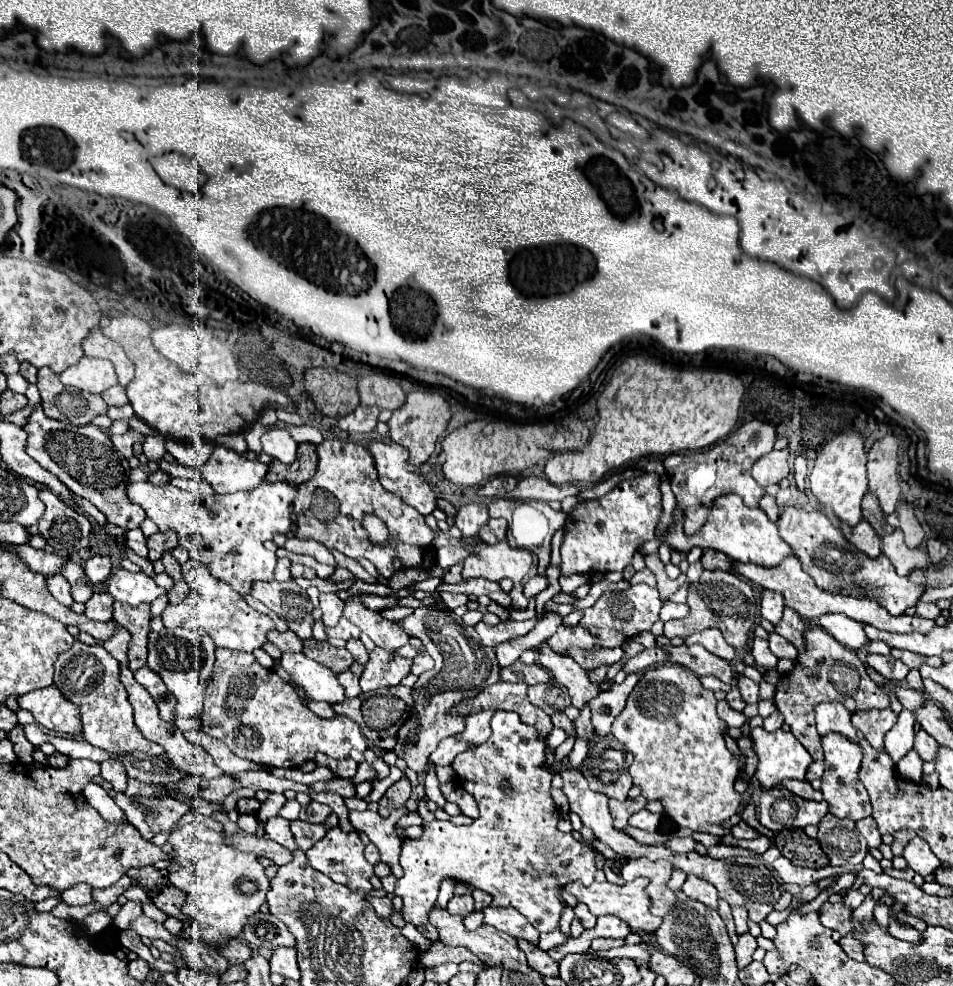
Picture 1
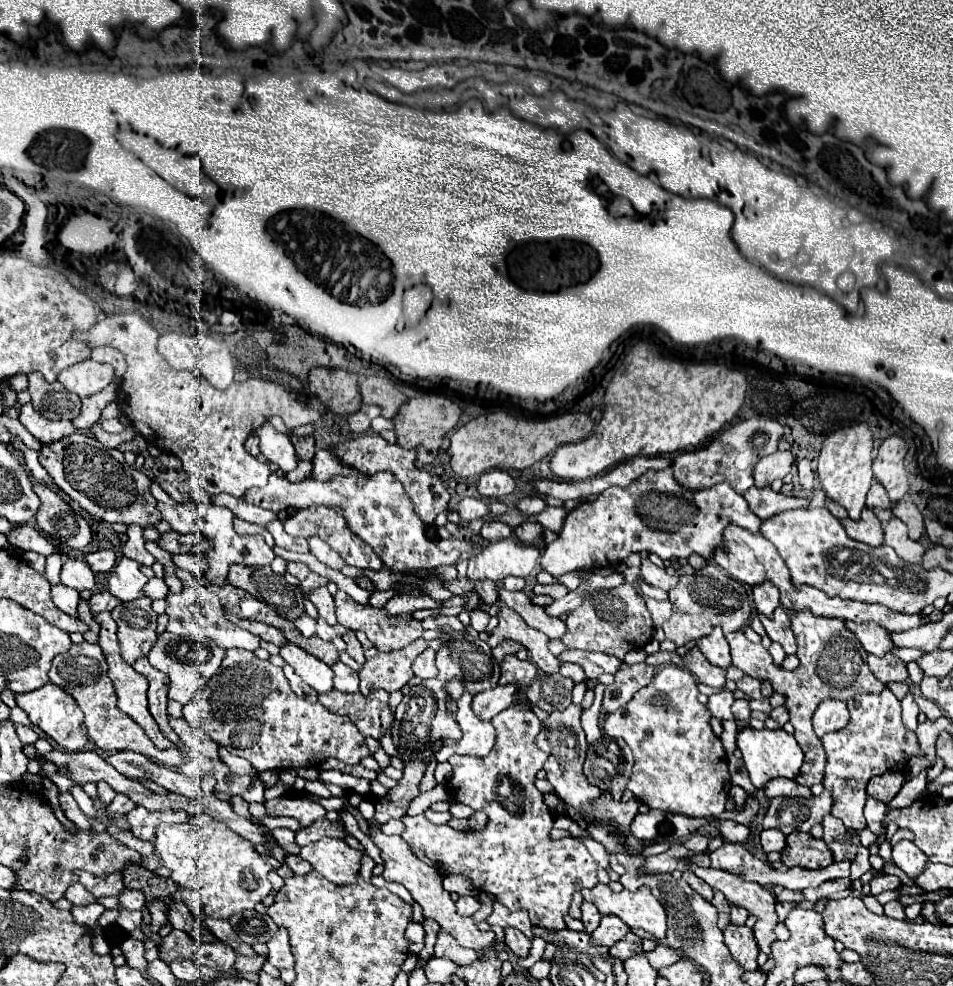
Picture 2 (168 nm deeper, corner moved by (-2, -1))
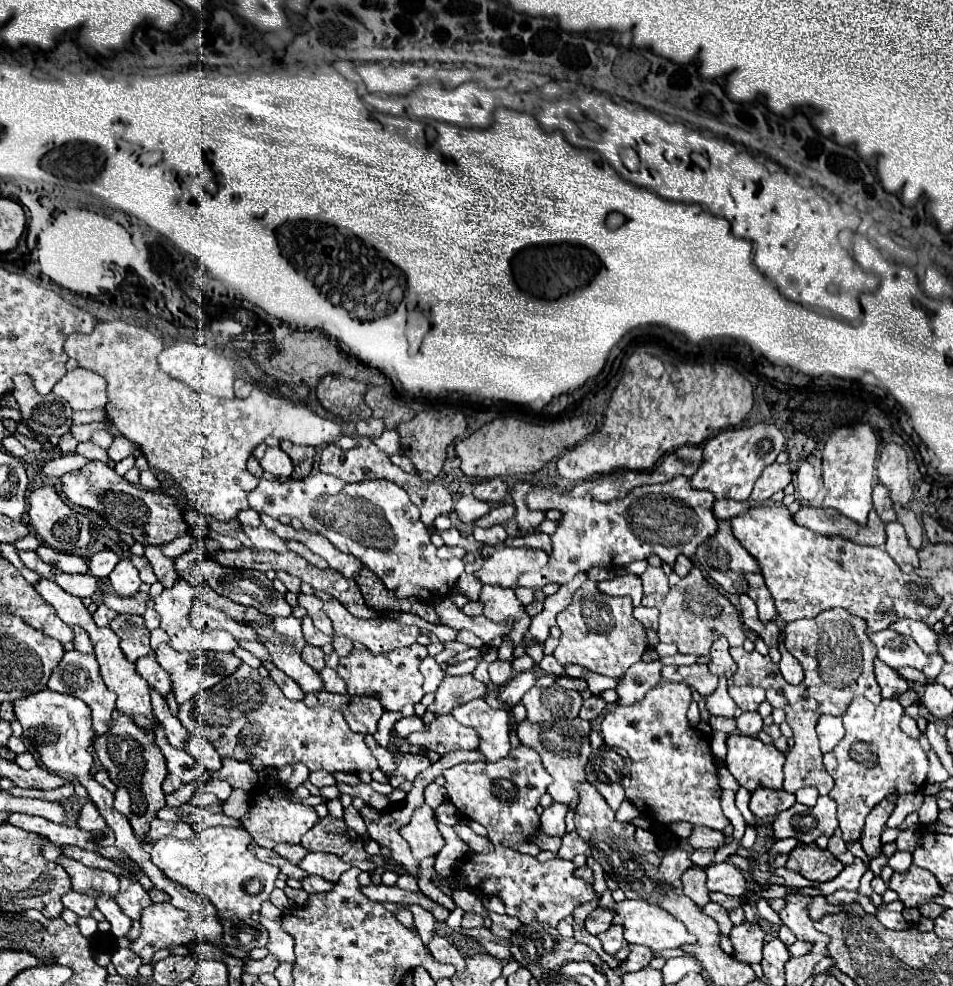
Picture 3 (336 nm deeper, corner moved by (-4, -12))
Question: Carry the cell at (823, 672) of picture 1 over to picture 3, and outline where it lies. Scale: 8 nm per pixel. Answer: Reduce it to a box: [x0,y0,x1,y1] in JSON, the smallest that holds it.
[730,609,882,795]

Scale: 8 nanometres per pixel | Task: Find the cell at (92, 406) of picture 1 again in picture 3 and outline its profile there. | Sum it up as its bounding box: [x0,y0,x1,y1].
[14,375,72,437]

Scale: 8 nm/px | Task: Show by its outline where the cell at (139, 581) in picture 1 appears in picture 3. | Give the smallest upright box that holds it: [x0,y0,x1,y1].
[110,559,140,597]

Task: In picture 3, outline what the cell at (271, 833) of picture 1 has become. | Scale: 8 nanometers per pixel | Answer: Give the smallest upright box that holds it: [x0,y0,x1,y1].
[274,843,308,863]

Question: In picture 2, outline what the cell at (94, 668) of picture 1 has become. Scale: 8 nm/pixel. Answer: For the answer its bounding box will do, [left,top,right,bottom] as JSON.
[48,642,184,768]

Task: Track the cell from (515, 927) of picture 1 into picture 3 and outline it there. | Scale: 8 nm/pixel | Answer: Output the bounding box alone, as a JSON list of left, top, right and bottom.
[490,913,522,939]

